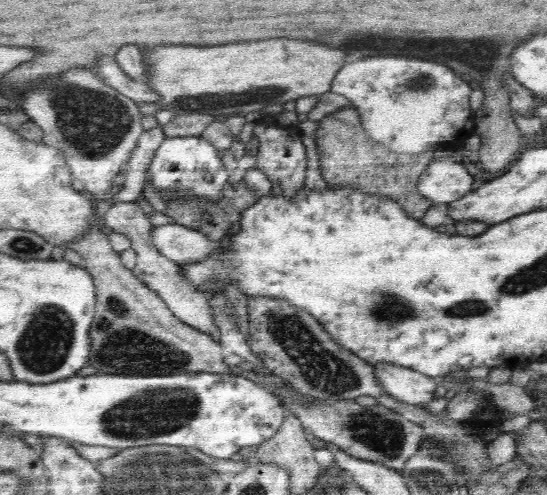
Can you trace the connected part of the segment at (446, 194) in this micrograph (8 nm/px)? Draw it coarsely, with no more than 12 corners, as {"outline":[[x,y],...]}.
{"outline":[[454,156],[433,159],[418,191],[452,203],[472,191],[474,176]]}

